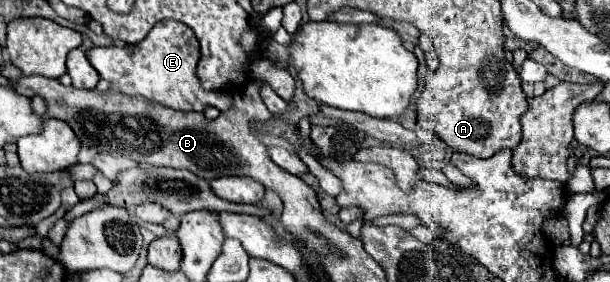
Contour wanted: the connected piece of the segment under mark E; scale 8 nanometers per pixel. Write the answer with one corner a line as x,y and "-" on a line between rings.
166,19
156,23
150,33
136,45
110,45
110,47
92,47
86,53
92,67
102,79
110,83
108,91
124,93
128,97
144,97
158,105
176,109
176,111
204,111
206,107
216,107
228,111
232,107
232,97
220,91
206,91
196,77
196,65
200,59
200,45
196,35
184,23

